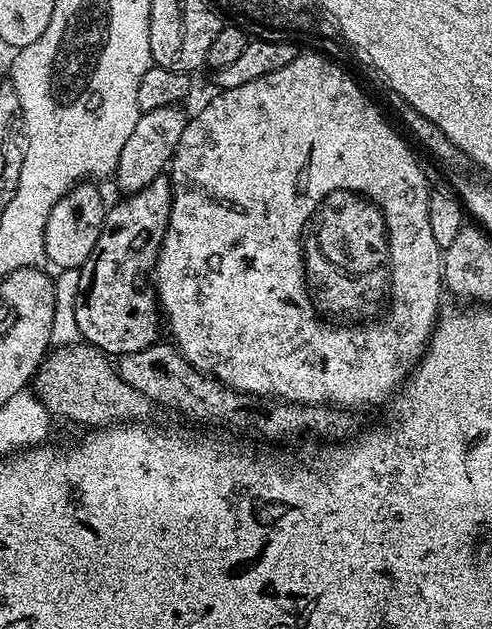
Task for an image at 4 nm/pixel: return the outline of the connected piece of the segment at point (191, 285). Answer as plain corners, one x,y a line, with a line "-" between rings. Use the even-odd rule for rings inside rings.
299,51
288,66
280,70
272,70
272,74
264,74
264,78
255,78
252,82
247,82
245,86
232,86
223,88
213,93
215,96
199,110
195,116
191,115
184,126
184,134
180,134
180,146
176,146
174,158
170,162
168,169
168,179
172,190
172,210
170,211
170,221
168,230
162,239
162,249
158,255
158,264
154,267
152,277
158,297
161,311
164,313
164,324
170,327
173,343
179,352
193,368
205,372
207,376
212,376
227,388
234,388
237,392
247,393
255,398
274,397
283,402
292,404
305,404
307,406
337,406
339,409
346,408
366,408
369,404
385,405
403,387
404,381
414,371
422,353
425,352
427,344
430,342
430,335
434,333
434,325
438,323
440,309
443,307
442,296
444,297
444,281
442,279
442,254
444,249
436,242
436,237
432,234
432,226
428,222
428,210
430,209
430,194
432,185
426,181
426,176
422,173
422,168
418,165
418,160
414,157
414,152
398,137
398,132
378,113
378,108
362,93
362,88
341,68
338,64
333,64
326,56
317,56
314,52
-
318,208
318,257
314,264
305,264
302,261
302,231
306,228
306,223
314,216
314,211

